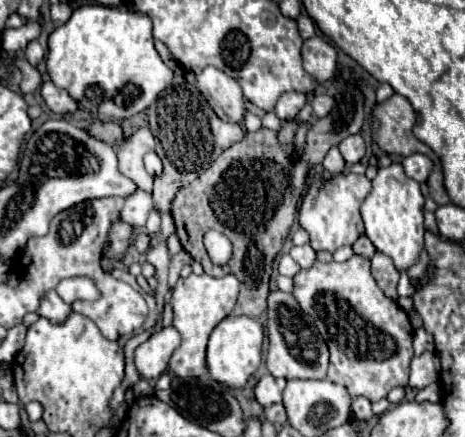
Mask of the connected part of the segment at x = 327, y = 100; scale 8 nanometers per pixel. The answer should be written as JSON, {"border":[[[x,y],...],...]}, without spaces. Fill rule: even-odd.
{"border":[[[315,95],[311,101],[311,107],[317,117],[325,117],[333,109],[333,99],[329,95]]]}

